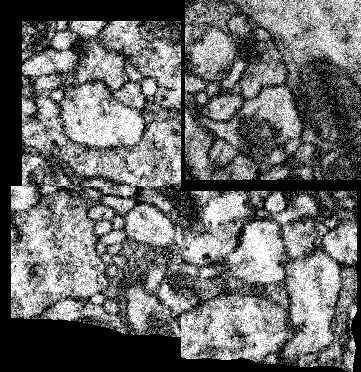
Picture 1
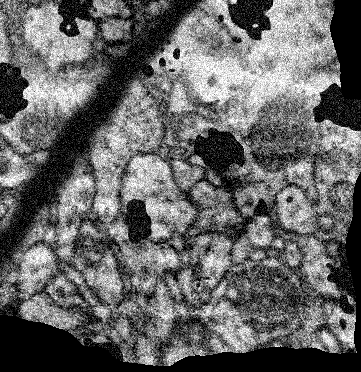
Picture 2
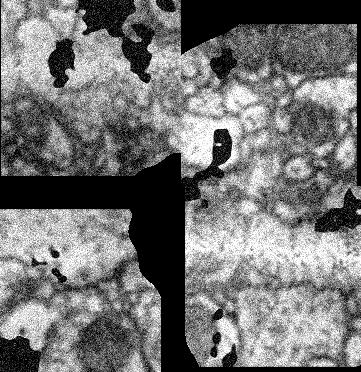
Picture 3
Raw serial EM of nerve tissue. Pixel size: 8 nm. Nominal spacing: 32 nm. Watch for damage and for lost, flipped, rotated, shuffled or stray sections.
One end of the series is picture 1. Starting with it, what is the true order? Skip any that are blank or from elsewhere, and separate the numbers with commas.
1, 2, 3

